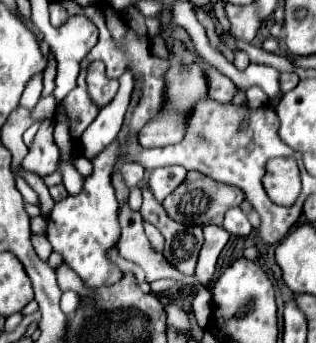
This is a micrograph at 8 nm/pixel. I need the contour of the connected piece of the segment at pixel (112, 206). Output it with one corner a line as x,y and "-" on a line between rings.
117,141
93,159
93,175
85,179
83,191
79,195
71,195
55,203
51,215
47,217
45,237
49,239
53,251
63,257
63,263
71,267
91,291
97,291
103,285
113,285
123,277
121,269
109,259
109,249
117,245
121,235
117,221
119,203
115,199
115,189
111,185
111,171
115,159
119,159

